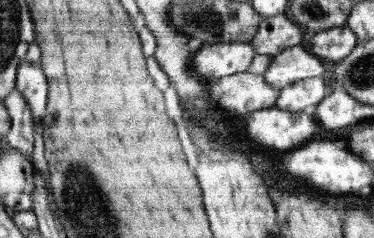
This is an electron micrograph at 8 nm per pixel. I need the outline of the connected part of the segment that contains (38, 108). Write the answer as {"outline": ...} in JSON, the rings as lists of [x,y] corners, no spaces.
{"outline":[[[22,60],[17,67],[16,89],[25,97],[31,115],[33,115],[32,127],[35,130],[42,126],[44,130],[44,117],[46,115],[46,105],[49,79],[42,63],[29,63]]]}

